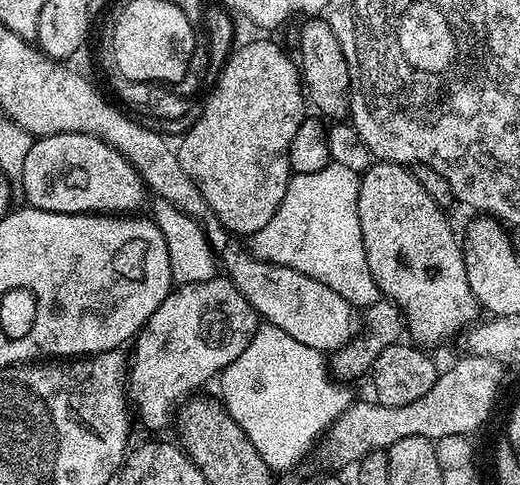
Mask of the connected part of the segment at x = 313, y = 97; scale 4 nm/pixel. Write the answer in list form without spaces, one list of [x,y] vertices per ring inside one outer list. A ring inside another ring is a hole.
[[[309,16],[304,19],[301,26],[301,39],[297,42],[299,57],[299,69],[303,89],[307,95],[310,107],[314,106],[316,113],[325,120],[345,120],[349,118],[349,105],[351,104],[351,72],[347,68],[347,60],[343,56],[343,48],[339,44],[339,36],[331,28],[331,24],[321,16]]]

